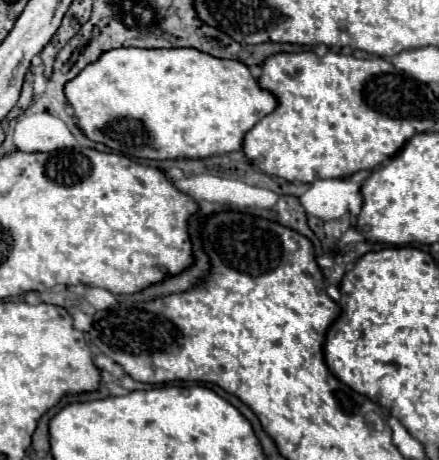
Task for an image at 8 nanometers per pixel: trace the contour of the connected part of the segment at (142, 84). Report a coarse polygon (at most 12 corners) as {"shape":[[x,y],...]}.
{"shape":[[112,48],[64,96],[130,158],[242,148],[278,102],[238,60]]}

